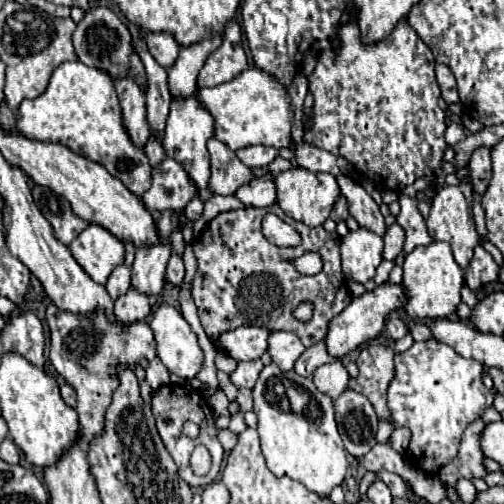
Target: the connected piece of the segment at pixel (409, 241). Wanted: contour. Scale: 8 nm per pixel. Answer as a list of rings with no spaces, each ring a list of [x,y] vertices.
[[[400,193],[398,201],[400,201],[402,211],[398,213],[396,221],[398,221],[398,223],[402,225],[402,229],[406,231],[404,251],[410,253],[410,251],[414,251],[414,249],[420,247],[420,245],[430,245],[434,239],[430,237],[428,227],[426,227],[426,221],[424,221],[424,217],[422,217],[420,211],[418,211],[417,199]]]

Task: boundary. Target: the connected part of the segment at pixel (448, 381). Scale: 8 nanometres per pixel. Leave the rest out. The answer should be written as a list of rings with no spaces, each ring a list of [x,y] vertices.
[[[436,339],[414,343],[408,351],[396,355],[394,363],[396,363],[396,377],[388,389],[388,407],[392,411],[394,427],[410,429],[412,439],[410,439],[408,455],[412,455],[420,463],[420,465],[415,464],[417,470],[423,475],[428,475],[428,471],[438,471],[442,465],[446,465],[456,457],[466,425],[478,419],[482,409],[490,405],[492,393],[482,383],[484,367],[478,361],[460,357],[452,347]]]

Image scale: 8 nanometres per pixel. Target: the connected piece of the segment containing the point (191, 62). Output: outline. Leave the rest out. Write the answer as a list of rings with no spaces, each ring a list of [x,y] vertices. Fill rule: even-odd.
[[[216,33],[210,39],[202,39],[180,49],[178,61],[168,69],[168,85],[174,97],[188,97],[190,93],[194,93],[198,73],[206,63],[206,57],[210,57],[210,53],[214,53],[222,45],[222,41],[222,33]]]

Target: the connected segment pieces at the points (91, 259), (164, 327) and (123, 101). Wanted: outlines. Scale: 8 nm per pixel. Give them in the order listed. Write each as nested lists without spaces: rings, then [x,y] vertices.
[[[90,223],[72,243],[70,253],[78,265],[100,285],[104,285],[114,267],[124,263],[124,243],[102,225]]]
[[[160,303],[154,313],[152,313],[152,319],[148,321],[150,329],[154,331],[154,339],[156,339],[156,353],[158,353],[158,359],[166,365],[166,369],[170,373],[176,373],[180,375],[182,379],[194,379],[194,375],[200,371],[202,367],[202,351],[198,347],[198,341],[196,341],[196,335],[192,333],[188,321],[184,319],[184,315],[168,305],[168,303]]]
[[[118,77],[114,81],[118,97],[120,97],[120,107],[122,107],[122,117],[124,125],[136,145],[146,145],[150,137],[150,127],[146,121],[146,93],[138,87],[134,77]]]

